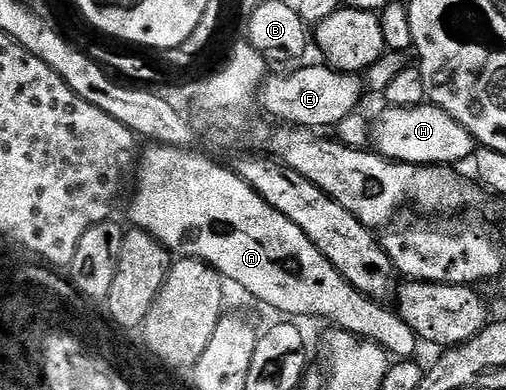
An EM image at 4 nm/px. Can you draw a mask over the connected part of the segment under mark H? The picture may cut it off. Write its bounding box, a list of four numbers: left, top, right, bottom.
[373,107,477,165]

